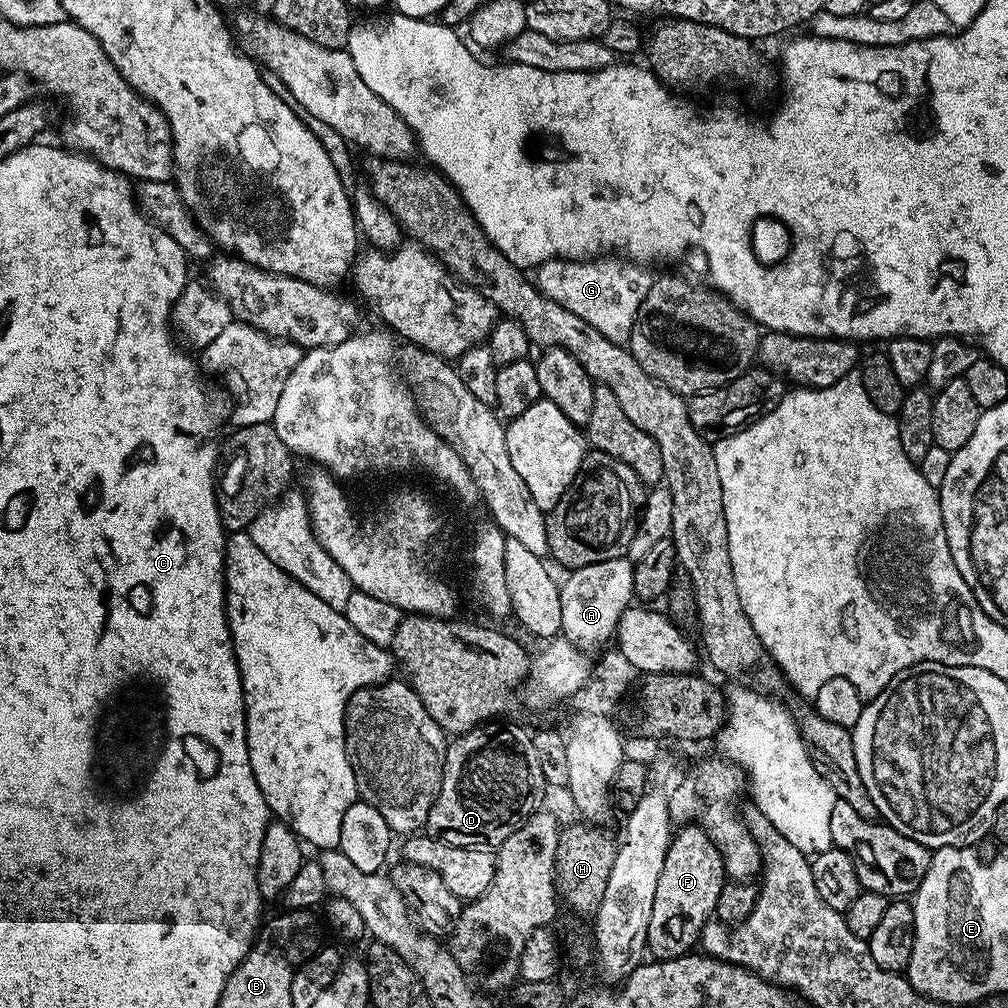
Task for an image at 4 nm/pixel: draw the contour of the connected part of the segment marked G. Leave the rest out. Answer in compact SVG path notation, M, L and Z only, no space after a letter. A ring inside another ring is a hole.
M627 258L595 260L548 260L534 272L536 289L546 298L558 302L570 314L578 314L582 322L594 326L598 334L610 338L612 344L627 345L638 310L654 279L647 267Z

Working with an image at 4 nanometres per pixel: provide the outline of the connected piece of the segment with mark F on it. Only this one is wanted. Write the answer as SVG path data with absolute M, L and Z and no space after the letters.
M699 826L681 827L668 843L666 862L662 862L654 910L650 910L647 951L651 955L653 952L656 960L689 955L697 947L700 931L715 913L725 883L724 859L718 846Z

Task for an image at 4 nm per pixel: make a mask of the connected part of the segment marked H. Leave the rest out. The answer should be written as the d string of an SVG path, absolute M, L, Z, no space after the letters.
M579 822L561 827L558 854L556 855L556 895L572 912L580 916L595 917L606 894L606 882L610 882L610 870L614 870L617 841L604 836L603 827Z

